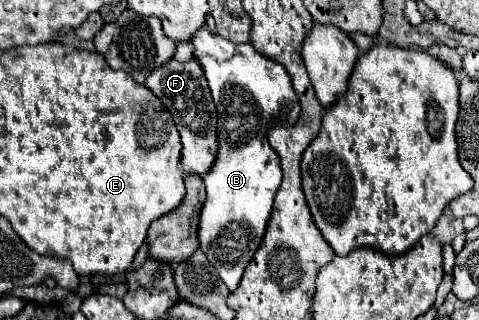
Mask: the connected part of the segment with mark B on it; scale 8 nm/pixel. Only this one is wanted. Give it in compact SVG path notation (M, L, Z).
M207 28L197 32L197 36L193 36L193 44L197 50L195 58L203 64L203 72L209 80L209 88L217 106L217 126L219 126L217 158L211 170L203 174L207 200L199 220L199 248L207 254L209 262L217 268L225 286L229 290L235 290L243 276L245 266L251 262L265 236L265 228L273 208L273 196L281 184L279 156L267 142L267 132L275 124L271 120L277 120L279 124L295 126L295 122L299 120L301 106L299 106L299 96L295 96L297 92L291 86L291 76L287 74L287 70L279 62L259 54L251 44L233 44L221 38L219 34L211 34Z

